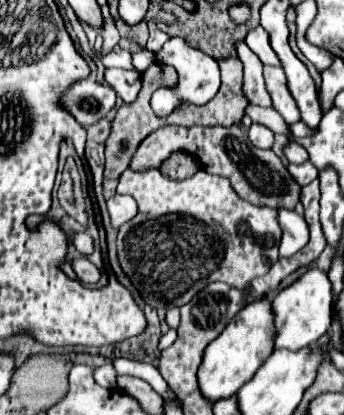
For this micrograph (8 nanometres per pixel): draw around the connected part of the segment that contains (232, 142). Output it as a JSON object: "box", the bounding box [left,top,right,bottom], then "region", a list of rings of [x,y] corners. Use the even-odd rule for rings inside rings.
{"box":[131,125,301,209],"region":[[[165,125],[147,135],[147,139],[139,145],[131,169],[151,169],[159,167],[173,151],[187,151],[193,157],[201,159],[205,171],[213,175],[223,175],[231,181],[237,195],[253,205],[267,205],[267,207],[287,207],[293,209],[299,203],[301,187],[289,175],[281,159],[273,151],[263,151],[251,145],[247,133],[239,127],[175,127]]]}

